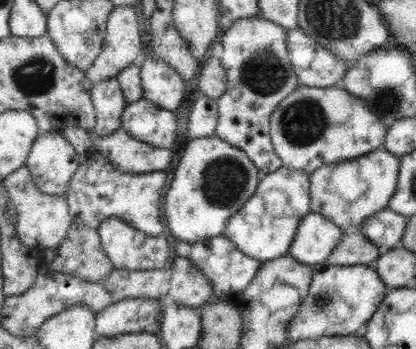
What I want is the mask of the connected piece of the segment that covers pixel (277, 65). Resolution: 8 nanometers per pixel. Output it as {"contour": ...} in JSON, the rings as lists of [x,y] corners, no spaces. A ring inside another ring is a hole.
{"contour":[[[261,16],[235,20],[228,30],[219,33],[223,45],[221,62],[226,70],[225,92],[217,99],[218,120],[214,136],[236,146],[243,151],[261,174],[275,172],[282,166],[281,159],[275,154],[270,139],[271,113],[293,90],[300,86],[297,75],[291,66],[285,38],[287,30]]]}

